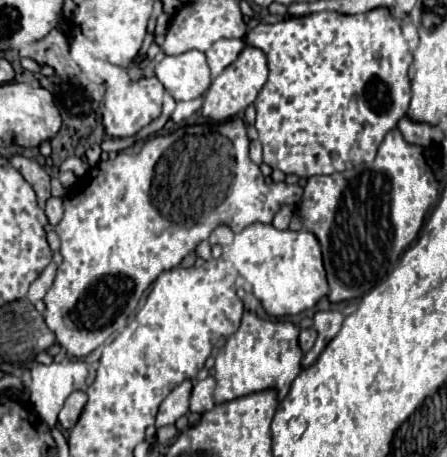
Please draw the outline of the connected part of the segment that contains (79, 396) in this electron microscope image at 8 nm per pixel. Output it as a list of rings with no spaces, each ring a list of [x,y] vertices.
[[[77,390],[77,392],[69,394],[69,398],[65,400],[65,404],[63,404],[61,412],[59,412],[59,424],[61,424],[65,430],[69,430],[69,428],[75,426],[75,422],[79,420],[79,416],[81,416],[81,412],[83,412],[85,402],[87,402],[87,394],[85,394],[85,392]]]

